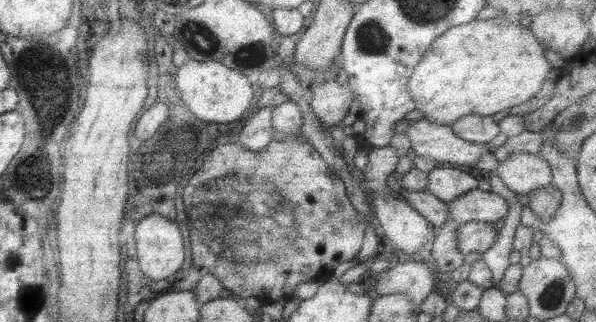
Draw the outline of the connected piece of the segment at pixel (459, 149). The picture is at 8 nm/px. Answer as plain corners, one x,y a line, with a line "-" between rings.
421,118
410,122
403,132
416,156
431,158
448,166
473,166
478,156
487,151
486,144
473,144
454,135
449,125
435,124

